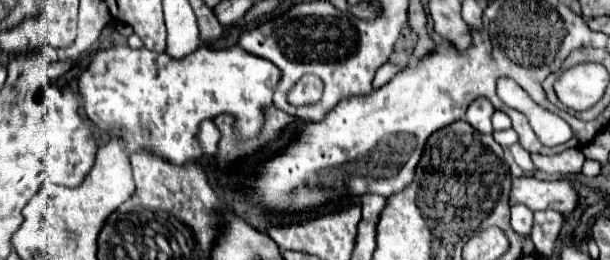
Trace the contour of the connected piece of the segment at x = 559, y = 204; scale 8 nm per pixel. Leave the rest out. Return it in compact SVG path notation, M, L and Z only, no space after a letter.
M511 178L509 206L525 204L529 210L557 210L569 216L577 208L577 192L569 182L543 182L537 178Z

